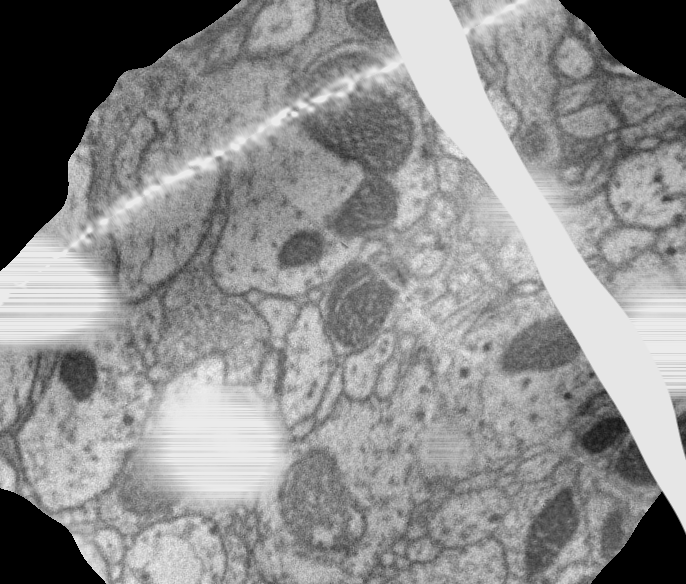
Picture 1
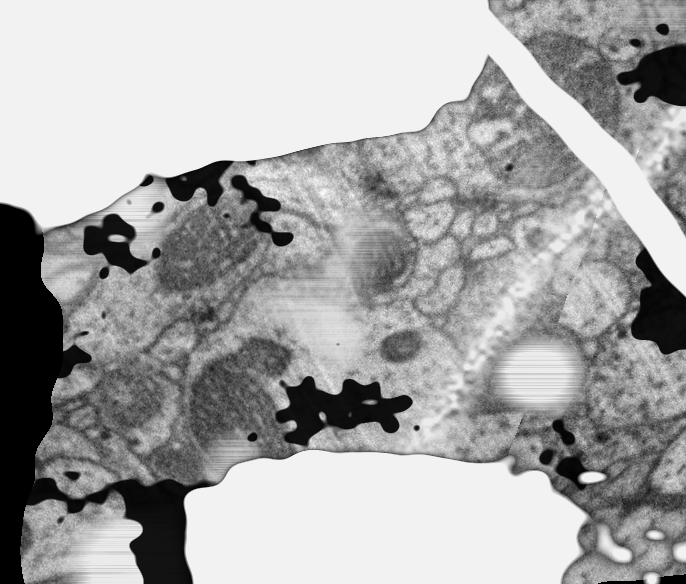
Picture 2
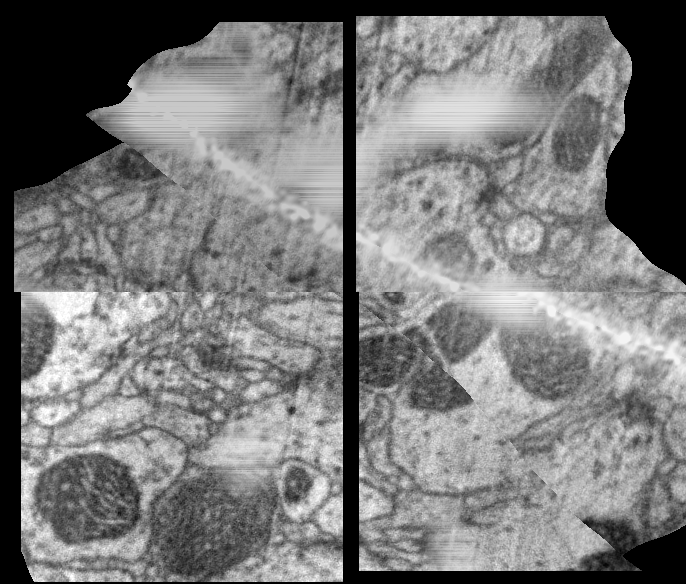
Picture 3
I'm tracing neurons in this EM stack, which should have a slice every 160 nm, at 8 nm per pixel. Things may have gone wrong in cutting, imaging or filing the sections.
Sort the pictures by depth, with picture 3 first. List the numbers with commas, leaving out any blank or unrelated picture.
3, 1, 2

